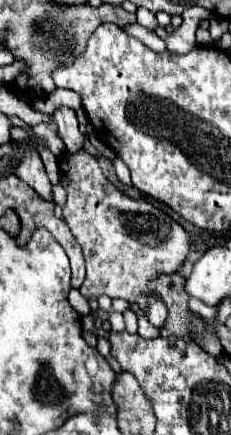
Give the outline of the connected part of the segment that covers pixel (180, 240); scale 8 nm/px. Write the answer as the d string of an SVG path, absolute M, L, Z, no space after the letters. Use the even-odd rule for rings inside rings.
M65 152L59 156L59 184L67 190L63 218L83 250L87 266L87 276L79 292L85 298L99 298L101 294L107 294L109 298L137 302L149 322L159 328L165 322L167 312L157 298L147 296L147 282L161 272L171 274L179 270L187 258L189 236L171 216L155 208L151 202L145 198L135 200L111 184L99 164L95 172L97 176L91 180L95 198L93 202L87 202L87 162L97 164L97 158L91 154L87 158L87 152Z

